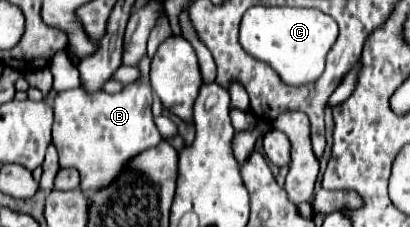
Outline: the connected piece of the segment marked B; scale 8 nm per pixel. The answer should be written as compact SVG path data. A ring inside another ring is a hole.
M143 55L141 63L137 65L141 77L135 83L129 83L119 93L108 94L104 91L85 91L85 89L71 89L61 91L53 99L53 143L59 151L59 165L73 167L81 175L81 189L83 191L97 191L109 185L123 165L135 157L139 151L147 147L155 147L161 143L161 135L153 123L151 115L151 101L153 89L149 81L149 67L151 57Z

